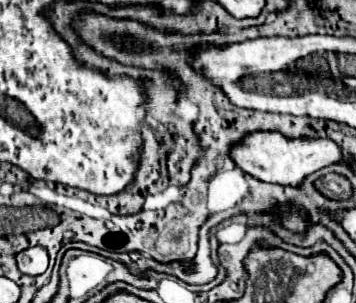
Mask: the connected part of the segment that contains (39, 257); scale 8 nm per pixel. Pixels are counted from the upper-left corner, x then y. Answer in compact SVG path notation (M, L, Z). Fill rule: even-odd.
M40 246L26 248L24 252L16 254L16 264L18 264L20 272L30 274L30 276L38 276L48 268L48 252Z

